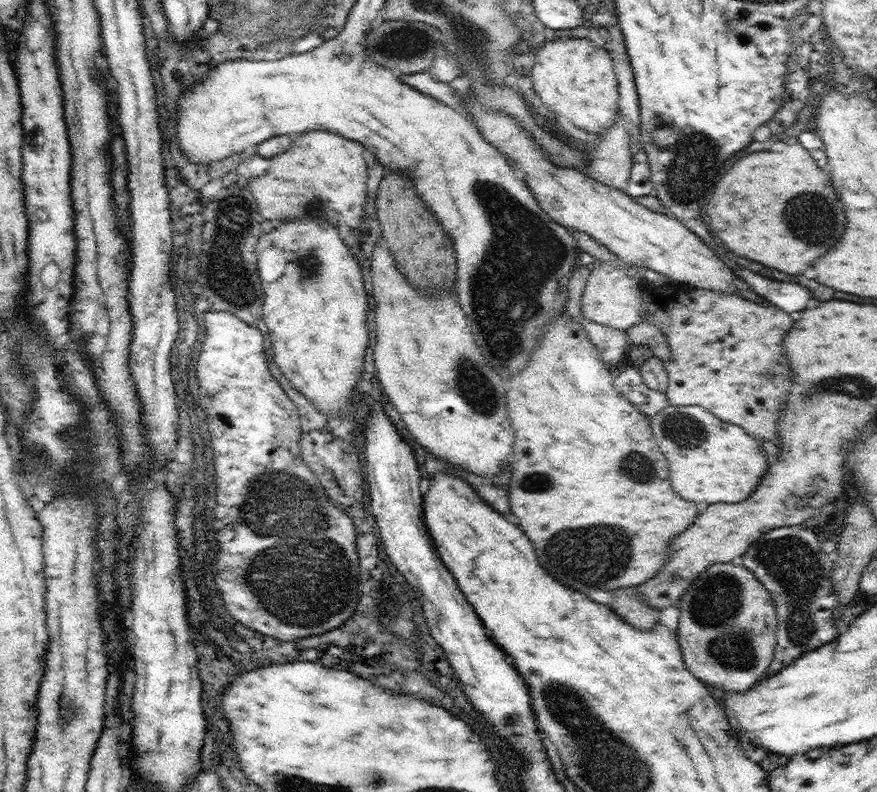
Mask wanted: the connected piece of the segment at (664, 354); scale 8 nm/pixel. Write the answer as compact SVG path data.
M643 316L643 321L628 328L626 330L629 341L628 343L634 345L642 345L648 347L654 352L654 357L660 359L664 363L669 361L670 347L666 340L666 336L662 334L662 331L650 324L647 318Z

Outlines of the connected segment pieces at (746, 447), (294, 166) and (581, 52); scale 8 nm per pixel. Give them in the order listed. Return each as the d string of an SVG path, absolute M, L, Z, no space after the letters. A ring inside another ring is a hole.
M668 405L648 417L654 438L670 464L672 488L694 502L742 502L756 490L768 468L760 442L741 426L724 422L698 405Z
M309 130L295 136L294 140L288 150L272 157L270 168L264 175L249 182L262 218L322 218L334 224L344 220L351 230L355 229L364 216L366 204L368 166L364 160L364 148L358 142L330 131ZM306 204L320 204L320 208L306 208Z
M587 38L546 41L544 46L536 47L532 83L544 106L557 116L568 117L577 128L588 133L602 134L610 128L619 116L619 81L614 72L611 54Z

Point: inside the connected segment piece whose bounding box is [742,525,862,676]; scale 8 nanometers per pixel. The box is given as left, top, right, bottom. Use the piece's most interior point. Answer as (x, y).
(789, 561)

